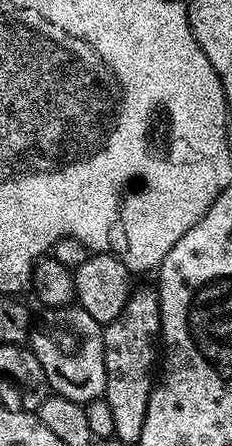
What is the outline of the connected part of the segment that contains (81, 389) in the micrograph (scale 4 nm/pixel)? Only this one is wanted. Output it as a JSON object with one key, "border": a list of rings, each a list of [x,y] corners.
{"border":[[[76,304],[49,308],[44,313],[41,323],[38,326],[36,323],[30,329],[27,345],[39,364],[43,364],[50,391],[82,404],[94,402],[104,395],[107,384],[107,368],[103,364],[105,332],[102,323]]]}

